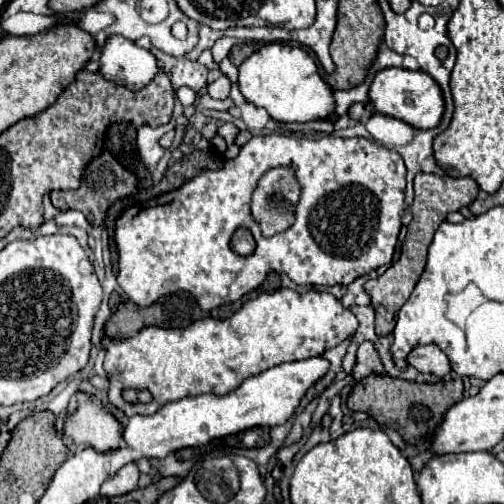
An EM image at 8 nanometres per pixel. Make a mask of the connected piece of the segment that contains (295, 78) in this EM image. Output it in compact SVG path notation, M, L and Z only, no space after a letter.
M270 43L248 57L238 67L238 89L248 103L266 109L272 119L284 123L326 119L334 111L332 89L318 75L314 59L298 45L290 47L290 43Z

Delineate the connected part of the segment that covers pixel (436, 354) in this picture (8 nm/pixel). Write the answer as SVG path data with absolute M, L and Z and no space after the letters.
M418 345L408 353L408 365L416 367L420 373L432 373L444 377L450 373L448 357L436 345Z

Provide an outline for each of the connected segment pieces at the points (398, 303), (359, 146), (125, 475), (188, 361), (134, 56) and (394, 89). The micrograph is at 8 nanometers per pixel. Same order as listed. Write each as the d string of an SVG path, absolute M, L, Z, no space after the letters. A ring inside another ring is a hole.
M418 173L414 179L414 203L410 207L412 211L412 223L408 225L408 233L402 245L402 253L400 259L396 263L392 263L384 275L380 275L378 279L370 279L364 283L364 291L370 295L372 299L372 307L376 311L376 335L384 337L388 333L392 333L394 325L396 325L396 317L398 311L402 309L402 305L408 301L412 289L416 287L424 265L426 265L426 253L428 247L432 243L432 237L438 229L438 225L444 221L444 217L450 211L458 211L462 207L468 207L476 195L478 195L478 185L476 181L472 181L470 177L462 177L462 179L452 179L448 175L426 175L426 173Z
M256 135L242 147L236 159L226 161L220 169L202 171L180 189L146 201L138 209L130 207L122 213L114 231L120 257L118 283L126 291L128 299L138 305L152 305L162 295L188 291L196 297L200 309L204 311L238 301L242 295L260 287L270 271L286 273L298 285L348 285L356 277L392 261L405 210L405 187L406 167L402 157L398 155L396 159L392 149L378 145L372 139L298 139L284 135ZM280 165L294 167L296 179L302 185L302 195L296 205L294 225L266 239L252 217L250 199L260 177L268 169ZM238 227L248 227L256 239L256 251L248 257L234 253L230 247L230 239Z
M128 463L124 465L114 477L106 479L102 489L100 489L100 495L104 497L114 497L114 495L124 495L124 493L130 493L132 489L138 487L138 467L136 463Z
M284 287L272 293L264 291L224 321L200 319L184 329L144 327L124 341L104 337L104 369L110 379L108 399L124 411L126 417L132 417L152 415L162 405L188 395L226 395L244 379L270 367L322 355L326 349L332 349L346 337L354 335L356 329L356 317L330 293L306 291L300 295ZM122 383L132 383L136 389L148 389L152 393L152 401L126 403L122 399Z
M120 35L108 37L100 53L100 73L104 79L116 85L128 87L130 91L144 89L158 75L156 57Z
M400 67L382 69L374 75L368 97L378 113L396 117L396 119L412 125L414 129L436 127L442 119L442 113L444 113L442 91L436 85L436 81L424 71L408 71L408 69L400 69Z

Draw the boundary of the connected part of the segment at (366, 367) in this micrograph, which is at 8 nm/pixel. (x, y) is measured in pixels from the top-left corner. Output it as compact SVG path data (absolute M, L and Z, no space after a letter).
M364 341L358 347L358 359L356 359L356 365L354 365L354 371L352 371L354 381L360 381L370 373L382 373L382 371L384 369L382 369L382 363L380 363L380 357L378 357L374 343Z

